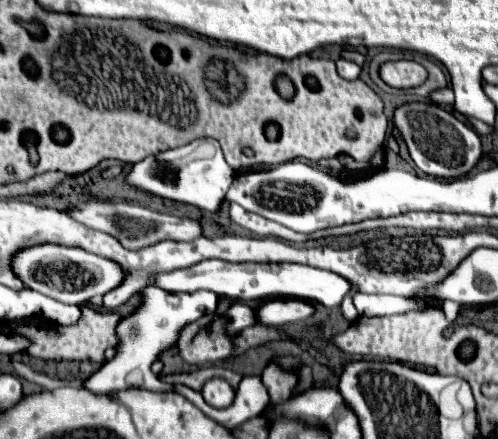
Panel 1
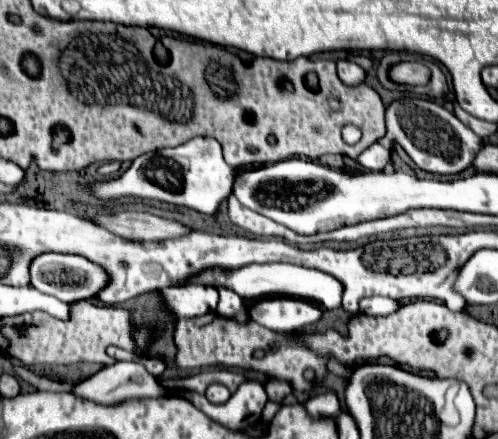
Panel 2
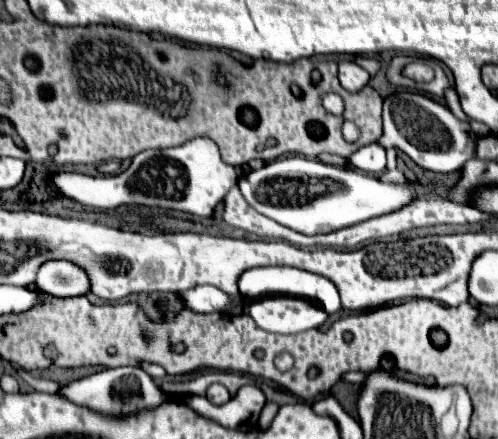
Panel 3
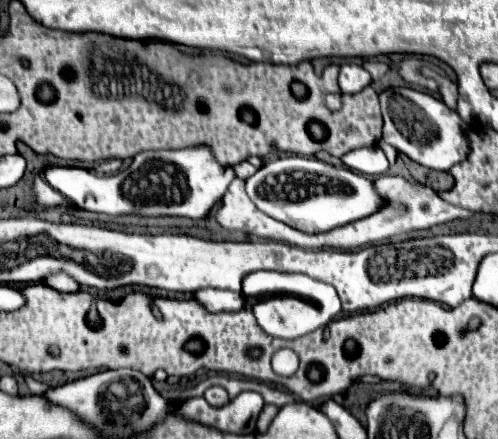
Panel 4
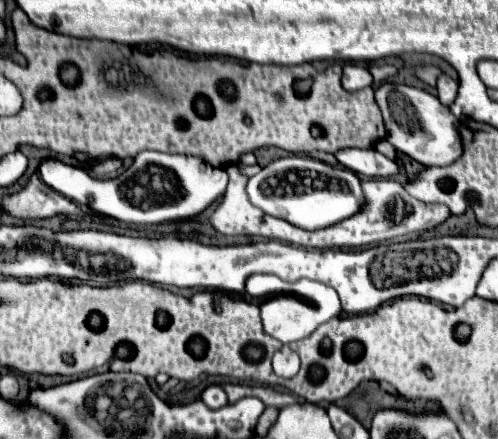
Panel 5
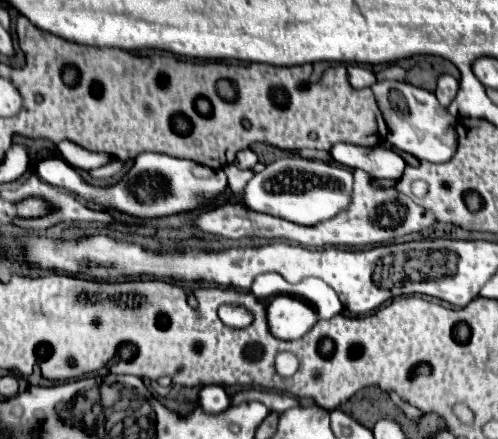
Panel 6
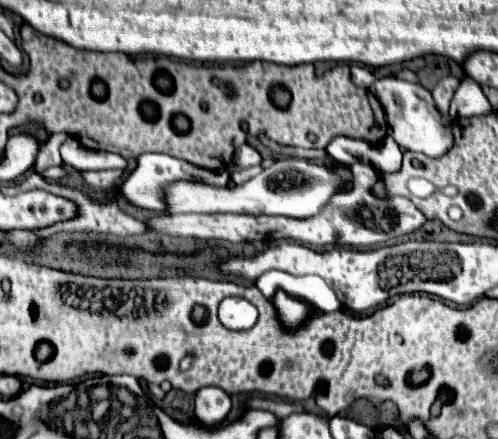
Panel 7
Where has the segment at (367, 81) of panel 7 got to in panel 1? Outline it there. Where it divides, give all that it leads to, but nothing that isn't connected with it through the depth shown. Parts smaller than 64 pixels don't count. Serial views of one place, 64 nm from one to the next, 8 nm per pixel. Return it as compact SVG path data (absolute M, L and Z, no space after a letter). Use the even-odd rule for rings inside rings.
M340 58L340 60L336 62L336 66L338 66L338 74L340 74L344 80L356 80L356 78L360 78L362 68L360 68L358 64Z

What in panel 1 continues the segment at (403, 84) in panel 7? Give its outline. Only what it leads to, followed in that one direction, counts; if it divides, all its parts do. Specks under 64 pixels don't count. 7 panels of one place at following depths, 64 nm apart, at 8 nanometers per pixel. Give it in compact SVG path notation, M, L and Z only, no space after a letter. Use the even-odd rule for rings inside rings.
M408 102L398 106L394 110L392 124L402 134L414 164L430 176L438 176L438 178L464 176L474 168L474 164L482 154L478 134L462 120L458 120L456 116L452 116L450 112L442 110L432 102Z

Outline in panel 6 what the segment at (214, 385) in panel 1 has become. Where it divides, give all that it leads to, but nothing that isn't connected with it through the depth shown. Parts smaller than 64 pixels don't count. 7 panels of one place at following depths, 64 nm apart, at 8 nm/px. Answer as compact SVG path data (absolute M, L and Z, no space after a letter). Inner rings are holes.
M204 386L198 394L198 404L206 414L220 414L230 408L230 398L222 386Z

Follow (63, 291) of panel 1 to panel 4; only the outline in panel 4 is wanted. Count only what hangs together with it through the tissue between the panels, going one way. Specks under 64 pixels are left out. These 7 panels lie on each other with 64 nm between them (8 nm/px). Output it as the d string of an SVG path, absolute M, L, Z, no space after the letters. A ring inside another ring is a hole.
M56 274L56 276L48 276L44 278L44 282L60 292L76 292L80 288L80 284L76 284L70 276L64 276L64 274Z

